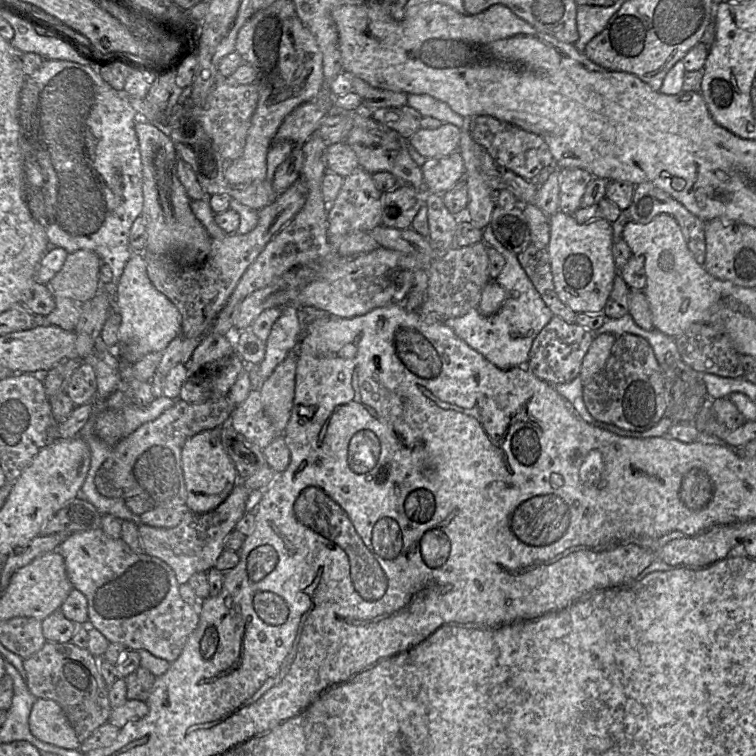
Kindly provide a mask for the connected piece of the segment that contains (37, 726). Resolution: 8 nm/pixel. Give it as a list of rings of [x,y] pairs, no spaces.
[[[37,699],[29,718],[31,733],[40,741],[69,750],[80,748],[75,729],[60,704]]]

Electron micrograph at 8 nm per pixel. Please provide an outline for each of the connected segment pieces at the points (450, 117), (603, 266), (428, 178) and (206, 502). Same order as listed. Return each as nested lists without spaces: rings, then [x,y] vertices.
[[[408,94],[407,105],[418,111],[423,118],[433,117],[460,129],[467,127],[468,119],[455,113],[446,103],[429,95]]]
[[[557,211],[550,215],[547,245],[556,293],[575,313],[601,314],[618,274],[613,255],[612,223],[605,219],[580,224],[573,213]]]
[[[459,151],[445,157],[428,158],[421,169],[428,192],[441,195],[465,176],[465,164]]]
[[[221,427],[202,431],[189,438],[182,450],[182,464],[187,489],[187,507],[193,513],[216,509],[240,481],[237,470],[221,440]]]

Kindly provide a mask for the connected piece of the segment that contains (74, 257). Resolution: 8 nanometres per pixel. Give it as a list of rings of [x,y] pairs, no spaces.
[[[83,249],[68,254],[60,271],[48,283],[49,288],[54,296],[67,297],[78,303],[84,303],[103,289],[103,286],[99,287],[99,270],[102,263],[100,257],[90,250]]]

